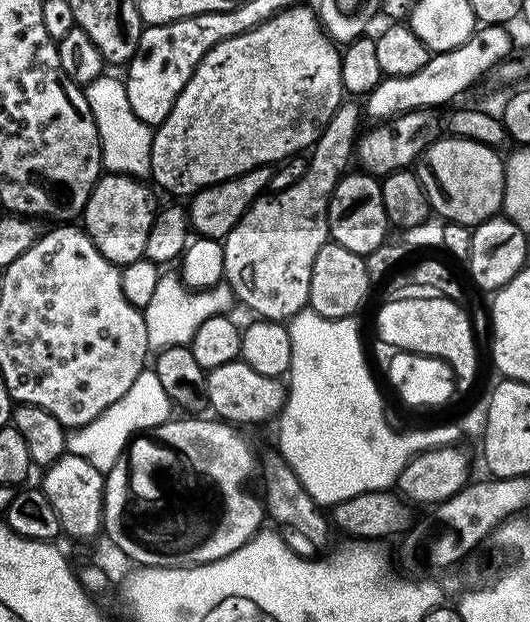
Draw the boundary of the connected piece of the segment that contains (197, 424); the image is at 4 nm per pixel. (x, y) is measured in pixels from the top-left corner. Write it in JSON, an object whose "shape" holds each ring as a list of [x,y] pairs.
{"shape":[[[187,416],[184,422],[168,420],[159,426],[154,426],[146,432],[139,432],[128,441],[123,447],[119,458],[110,470],[106,471],[103,480],[103,530],[111,537],[111,542],[127,558],[132,558],[139,566],[159,566],[159,567],[179,567],[179,566],[200,566],[206,562],[216,562],[225,556],[232,554],[247,543],[253,535],[258,534],[265,522],[265,506],[255,494],[247,491],[247,481],[251,478],[251,473],[256,473],[257,458],[251,451],[251,446],[247,443],[247,438],[242,429],[228,424],[222,420],[210,422],[207,418]]]}

